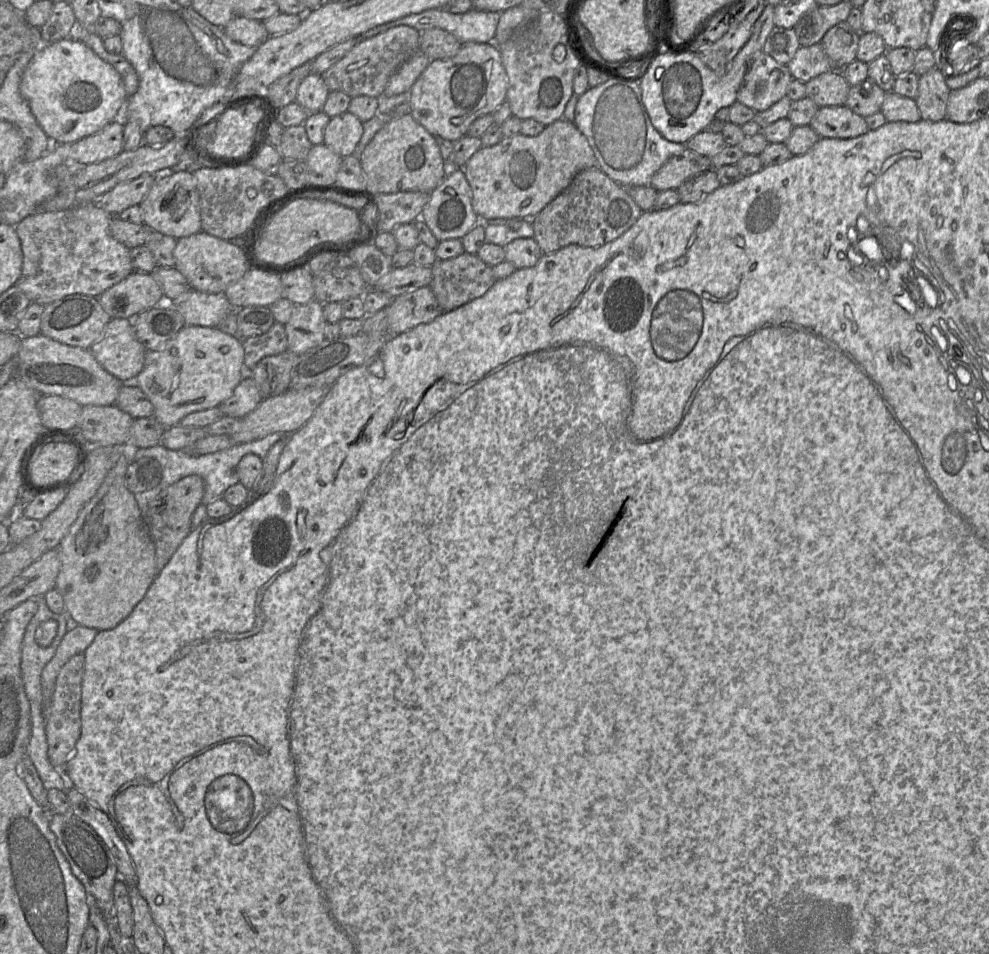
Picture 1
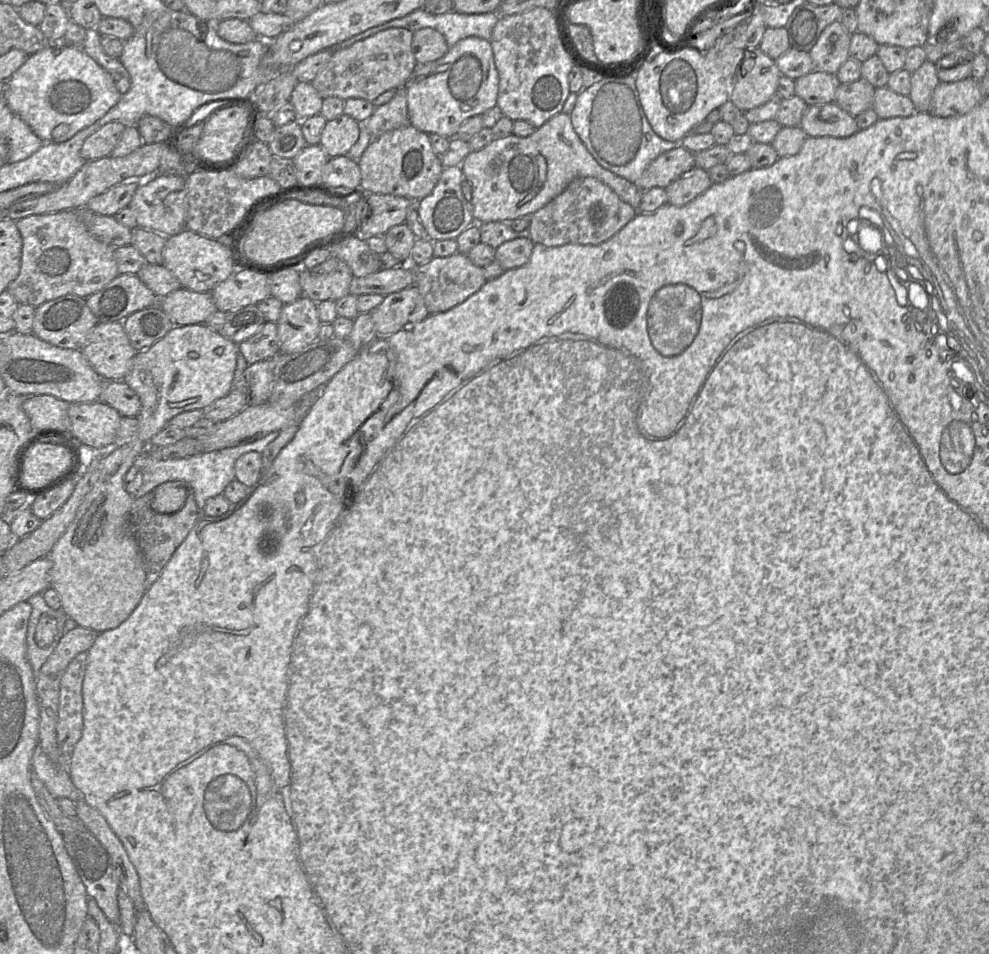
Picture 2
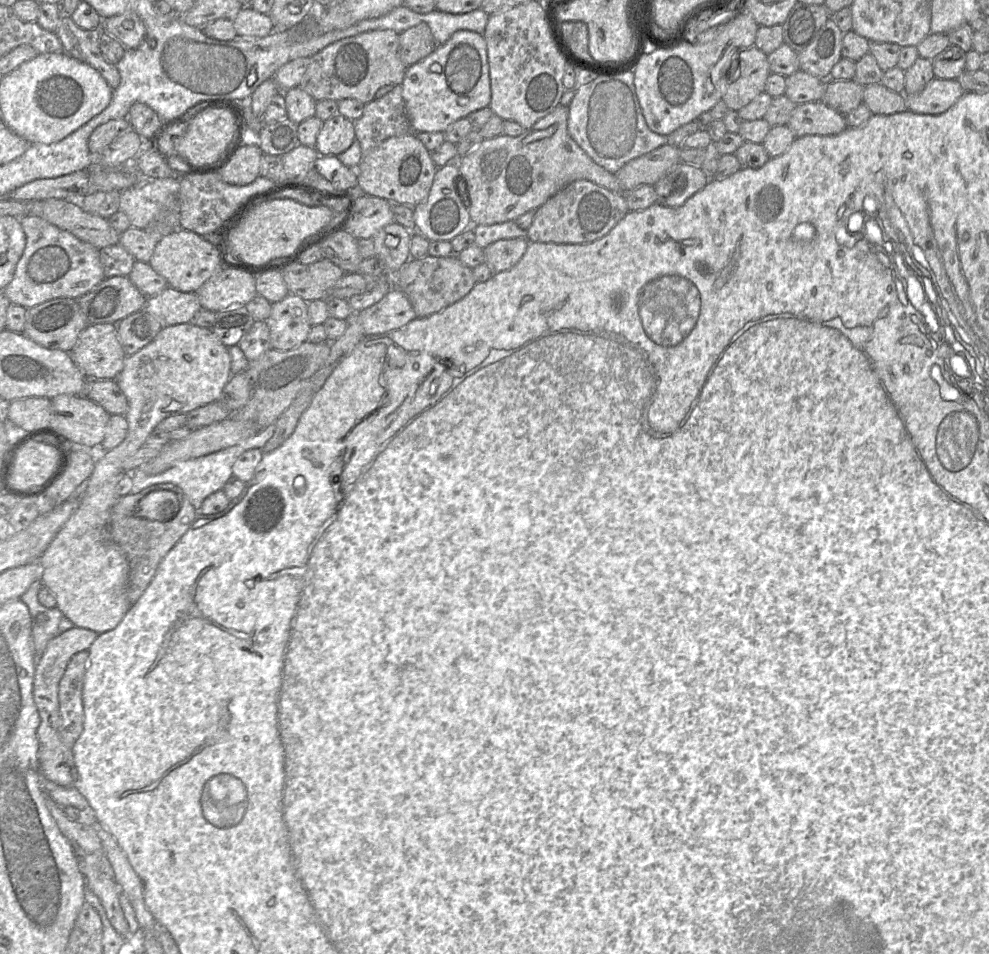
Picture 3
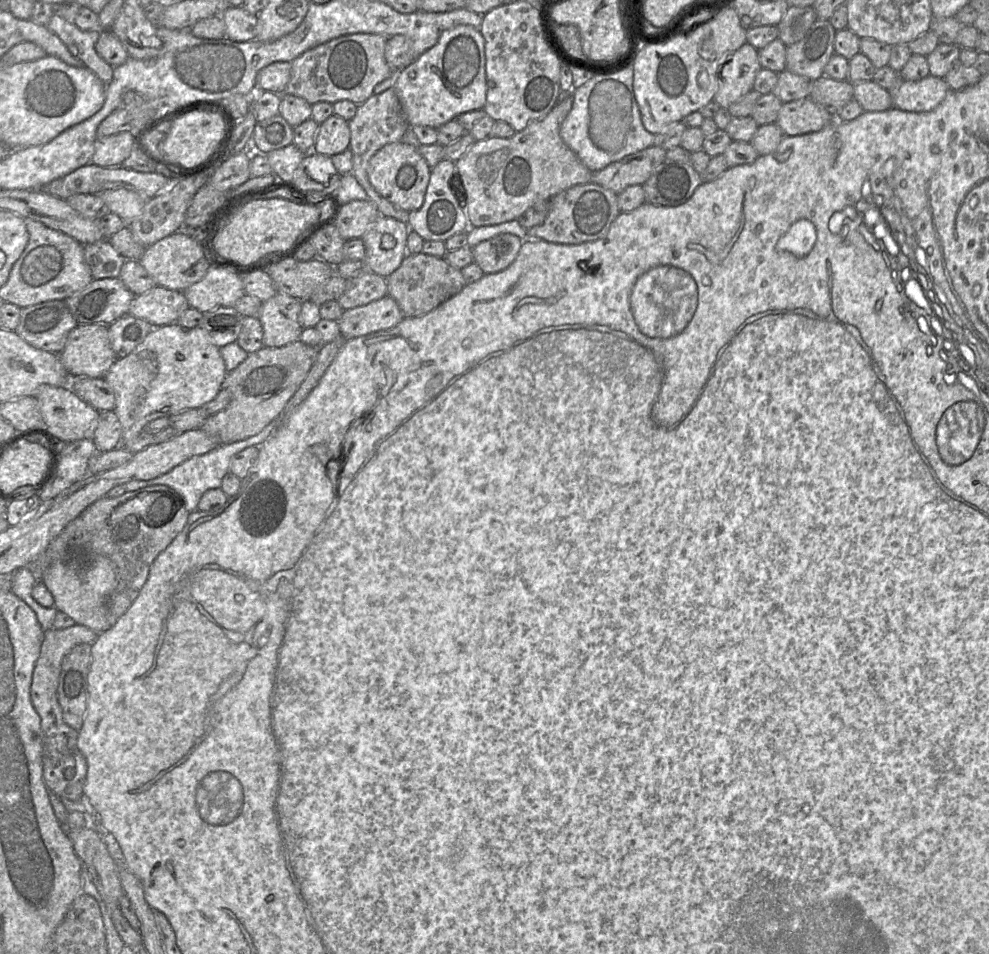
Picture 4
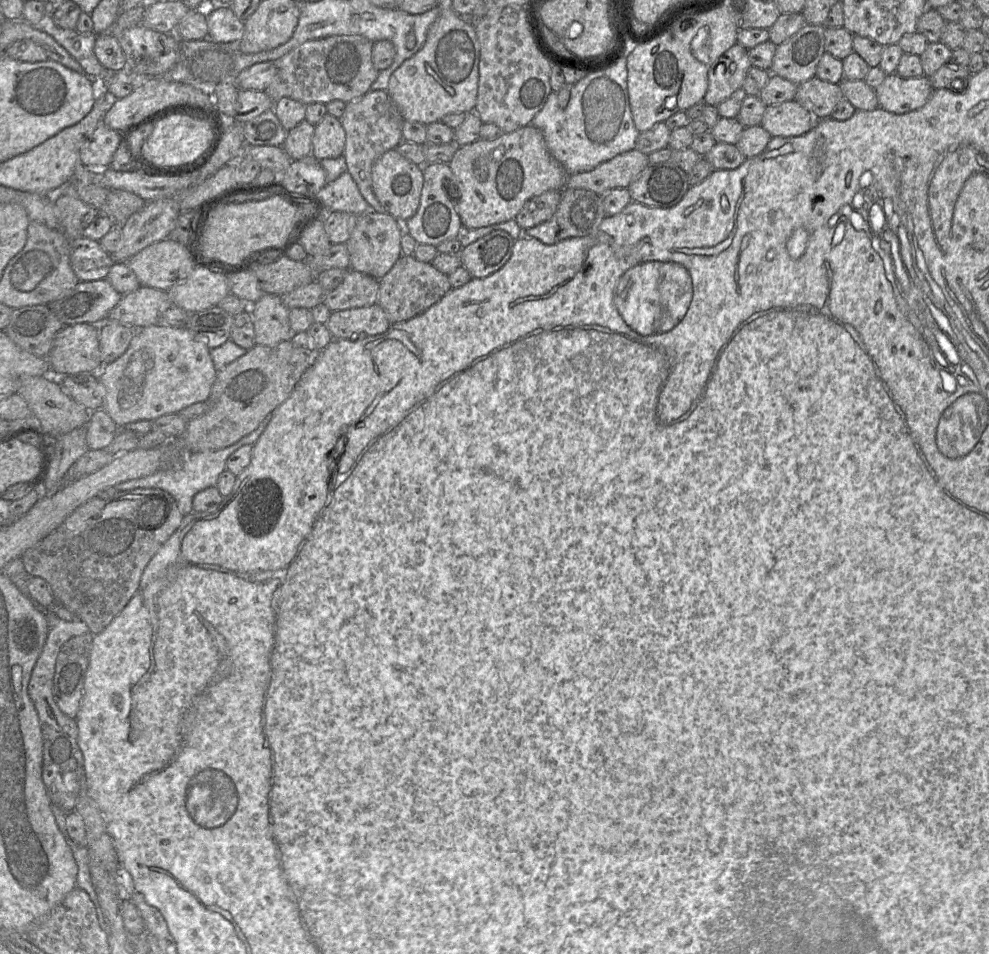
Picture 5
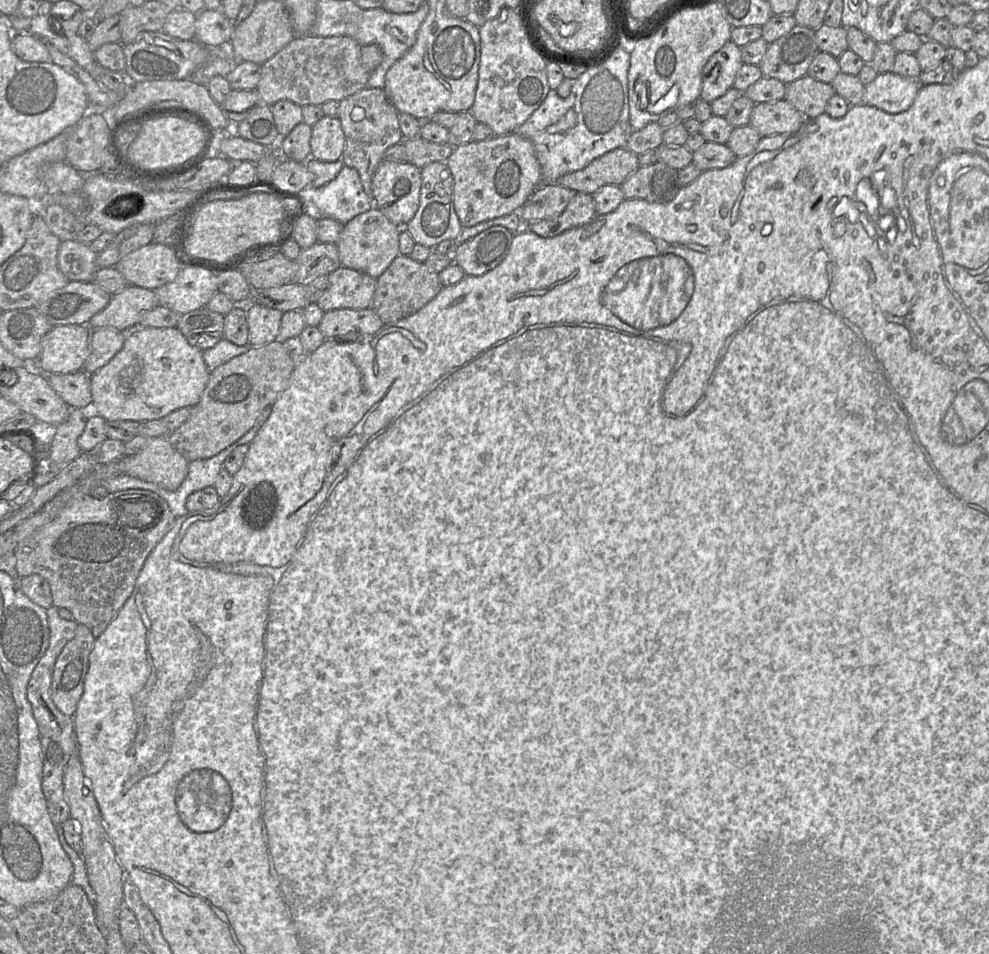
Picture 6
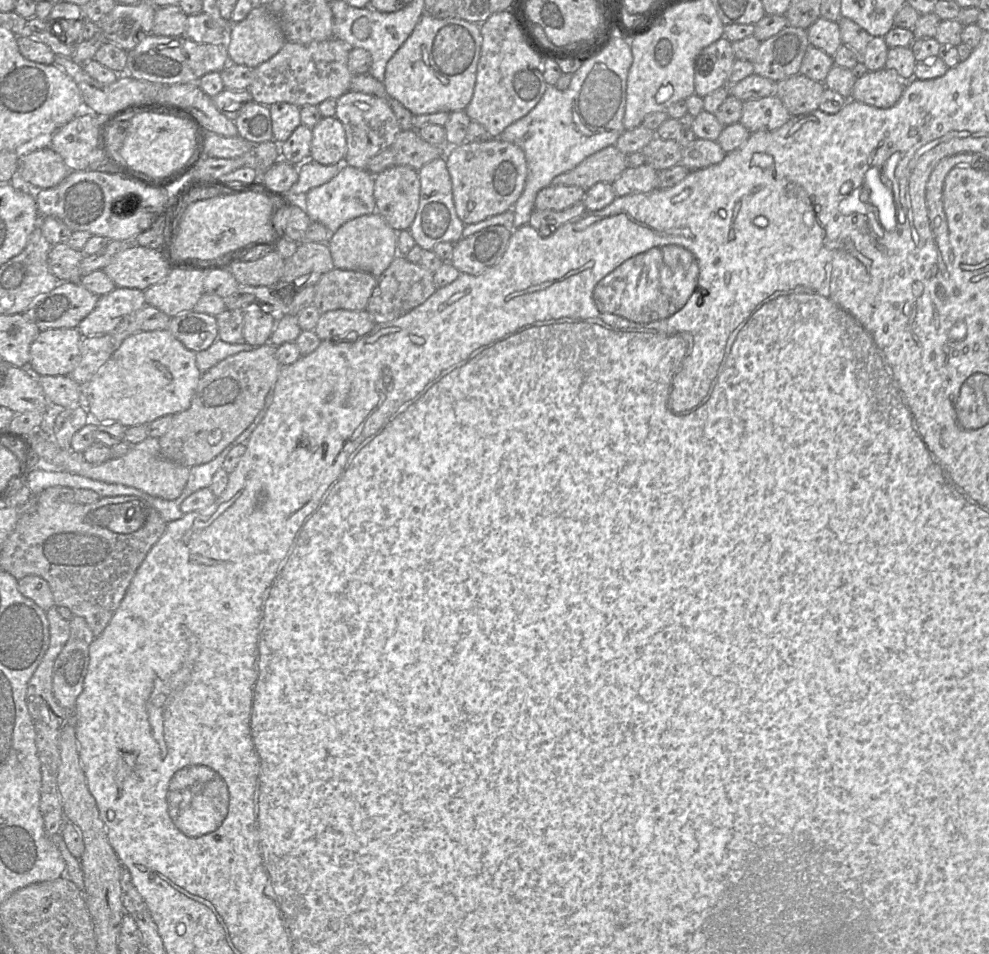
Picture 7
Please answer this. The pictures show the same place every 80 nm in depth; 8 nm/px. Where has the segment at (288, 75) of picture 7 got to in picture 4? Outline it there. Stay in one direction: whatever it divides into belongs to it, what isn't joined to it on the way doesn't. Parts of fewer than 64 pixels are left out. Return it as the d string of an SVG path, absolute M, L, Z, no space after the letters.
M378 34L345 35L305 51L291 61L290 79L285 94L301 97L314 104L348 100L359 105L372 94L375 86L387 79L392 68L385 58L387 38Z

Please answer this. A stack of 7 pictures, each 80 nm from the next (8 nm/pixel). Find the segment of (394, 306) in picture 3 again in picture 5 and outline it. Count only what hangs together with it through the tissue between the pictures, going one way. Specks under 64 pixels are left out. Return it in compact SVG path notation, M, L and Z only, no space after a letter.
M378 305L333 311L325 323L333 339L367 337L386 332L391 323Z

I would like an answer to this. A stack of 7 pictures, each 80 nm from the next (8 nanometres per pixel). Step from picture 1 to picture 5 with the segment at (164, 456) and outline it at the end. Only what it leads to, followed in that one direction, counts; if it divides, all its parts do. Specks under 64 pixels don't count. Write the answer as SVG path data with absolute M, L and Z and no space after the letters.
M272 413L268 414L254 431L244 436L233 445L214 451L188 453L178 466L173 466L173 469L160 469L152 475L124 481L113 487L118 491L127 491L136 488L162 489L173 496L180 512L183 515L188 515L193 512L192 501L194 496L208 487L216 486L219 475L226 469L226 460L228 457L243 445L253 445L265 430L271 418Z

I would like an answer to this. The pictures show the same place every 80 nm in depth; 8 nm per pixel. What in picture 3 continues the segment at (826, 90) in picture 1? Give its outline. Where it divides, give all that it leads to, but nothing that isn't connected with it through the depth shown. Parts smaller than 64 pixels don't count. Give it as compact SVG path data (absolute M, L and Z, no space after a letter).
M798 70L786 77L785 96L796 104L821 101L825 80Z

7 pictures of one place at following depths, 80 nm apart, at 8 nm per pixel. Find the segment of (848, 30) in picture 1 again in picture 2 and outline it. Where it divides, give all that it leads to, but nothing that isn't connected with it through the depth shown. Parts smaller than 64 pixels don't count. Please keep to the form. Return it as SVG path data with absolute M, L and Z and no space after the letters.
M839 22L828 25L808 52L814 63L814 71L836 74L849 59L851 34Z

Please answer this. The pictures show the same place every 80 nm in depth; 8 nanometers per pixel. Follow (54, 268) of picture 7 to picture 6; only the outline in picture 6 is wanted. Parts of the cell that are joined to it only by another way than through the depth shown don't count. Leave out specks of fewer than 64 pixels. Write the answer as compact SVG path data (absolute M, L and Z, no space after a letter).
M76 240L62 241L58 249L58 267L69 281L93 281L98 271L97 253L89 244Z

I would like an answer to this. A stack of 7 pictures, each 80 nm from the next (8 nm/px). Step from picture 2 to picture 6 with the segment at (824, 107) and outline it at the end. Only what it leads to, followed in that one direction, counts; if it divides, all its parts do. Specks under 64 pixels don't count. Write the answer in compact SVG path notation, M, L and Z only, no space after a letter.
M781 99L775 102L756 103L748 125L754 127L761 136L771 136L796 132L805 122L805 119L807 118L794 106L788 101Z

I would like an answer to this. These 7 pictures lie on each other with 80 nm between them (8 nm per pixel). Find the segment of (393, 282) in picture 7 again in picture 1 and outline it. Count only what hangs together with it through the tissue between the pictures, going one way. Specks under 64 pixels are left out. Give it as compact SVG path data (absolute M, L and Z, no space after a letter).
M465 251L454 258L437 259L431 266L431 270L432 280L428 286L433 291L443 313L483 296L496 282L492 267L484 263L477 255Z

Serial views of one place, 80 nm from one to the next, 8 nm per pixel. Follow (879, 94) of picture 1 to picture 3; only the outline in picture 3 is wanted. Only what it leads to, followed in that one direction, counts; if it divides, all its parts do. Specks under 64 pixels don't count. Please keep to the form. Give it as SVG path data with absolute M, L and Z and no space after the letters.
M825 80L821 101L842 115L863 103L864 86L854 80Z

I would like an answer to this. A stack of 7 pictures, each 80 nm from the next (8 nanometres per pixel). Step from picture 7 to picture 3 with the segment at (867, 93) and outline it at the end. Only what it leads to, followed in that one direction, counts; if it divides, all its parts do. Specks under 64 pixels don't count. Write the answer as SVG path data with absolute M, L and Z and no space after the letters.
M934 78L916 94L906 94L907 110L919 114L939 115L950 109L965 93L954 80Z

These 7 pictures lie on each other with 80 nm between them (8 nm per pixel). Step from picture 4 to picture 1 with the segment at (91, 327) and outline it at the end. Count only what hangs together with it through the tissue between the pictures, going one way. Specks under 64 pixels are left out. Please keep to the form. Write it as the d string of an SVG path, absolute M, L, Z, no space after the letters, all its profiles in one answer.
M111 318L102 337L90 349L97 362L121 383L133 381L144 367L147 349L137 339L133 321L128 318Z

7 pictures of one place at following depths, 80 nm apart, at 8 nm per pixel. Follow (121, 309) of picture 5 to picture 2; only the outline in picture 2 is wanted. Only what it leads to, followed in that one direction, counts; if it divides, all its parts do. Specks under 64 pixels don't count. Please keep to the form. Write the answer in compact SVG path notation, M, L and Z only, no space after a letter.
M185 288L159 297L157 305L175 326L204 324L206 319L218 310L210 292L194 292Z

